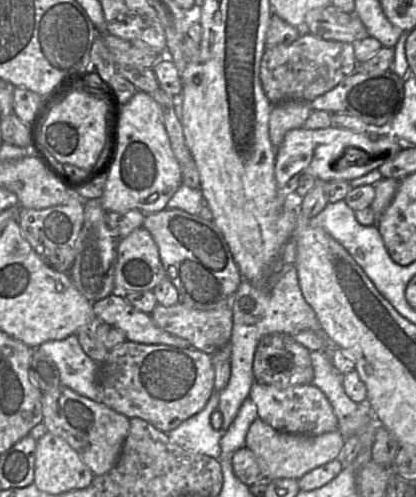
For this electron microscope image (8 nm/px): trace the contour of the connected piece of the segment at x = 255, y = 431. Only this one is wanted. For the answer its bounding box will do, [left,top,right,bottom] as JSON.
[245,417,345,481]

